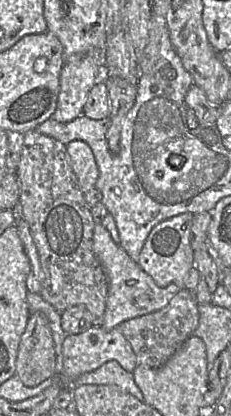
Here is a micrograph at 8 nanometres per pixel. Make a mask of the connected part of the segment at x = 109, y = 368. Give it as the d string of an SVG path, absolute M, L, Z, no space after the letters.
M109 361L94 371L85 373L71 381L74 388L81 385L114 385L122 391L142 400L142 394L136 386L133 372L124 370L117 362Z

